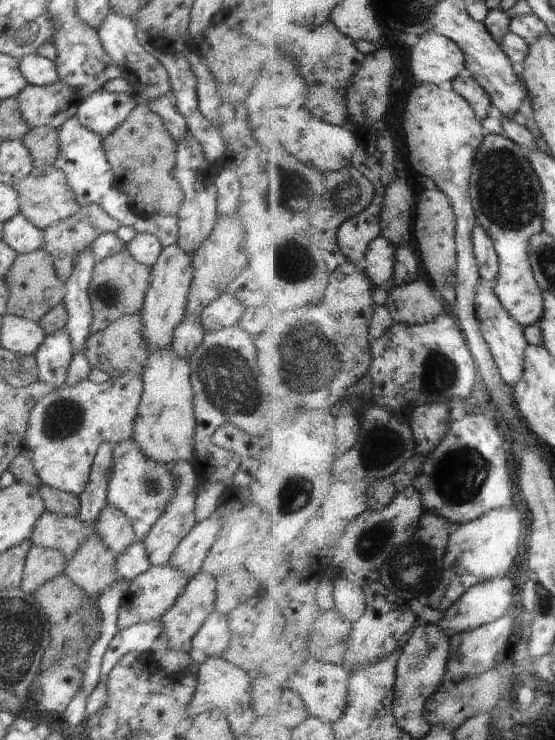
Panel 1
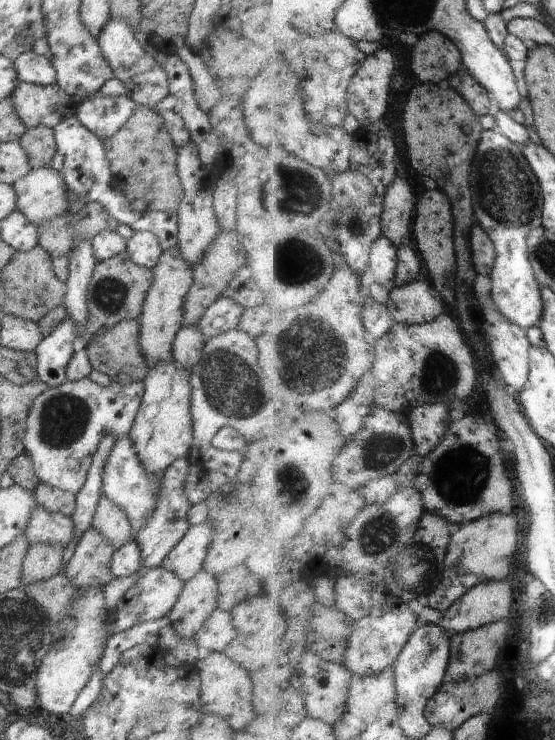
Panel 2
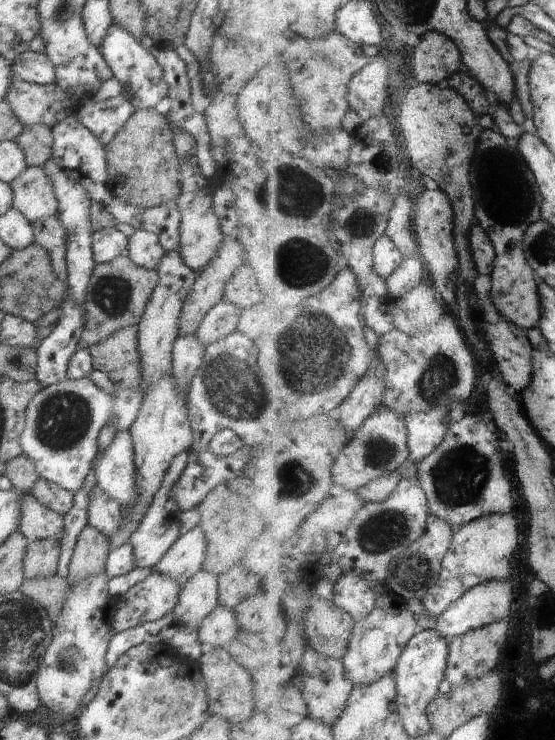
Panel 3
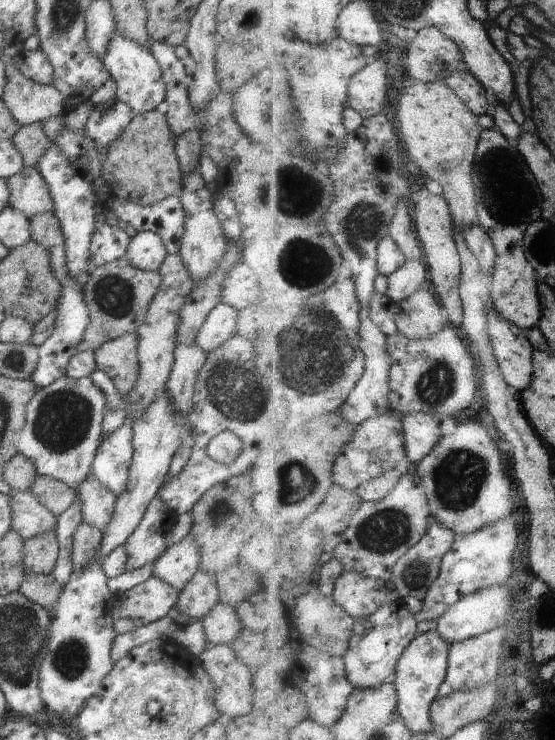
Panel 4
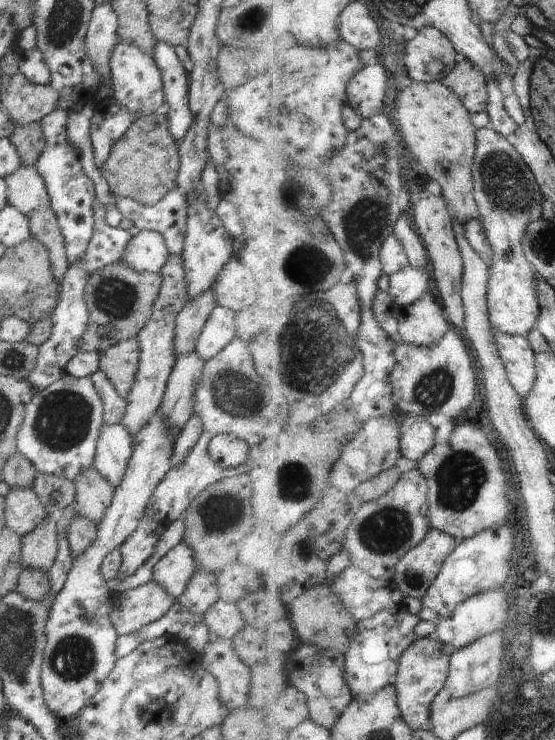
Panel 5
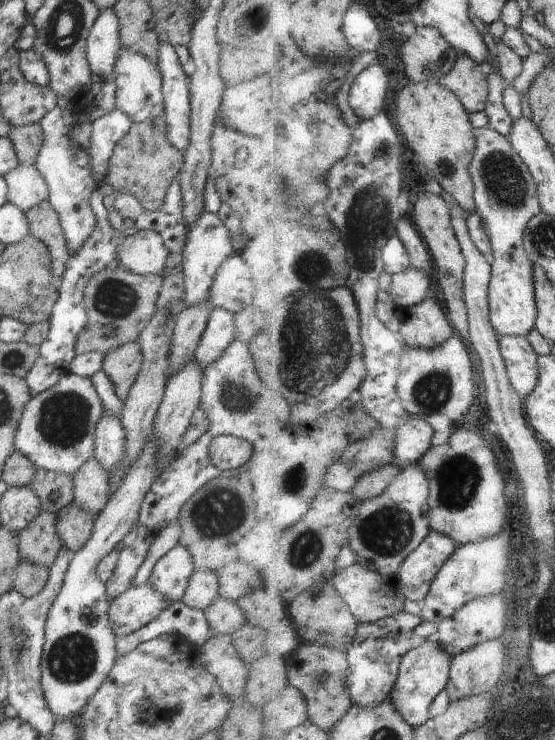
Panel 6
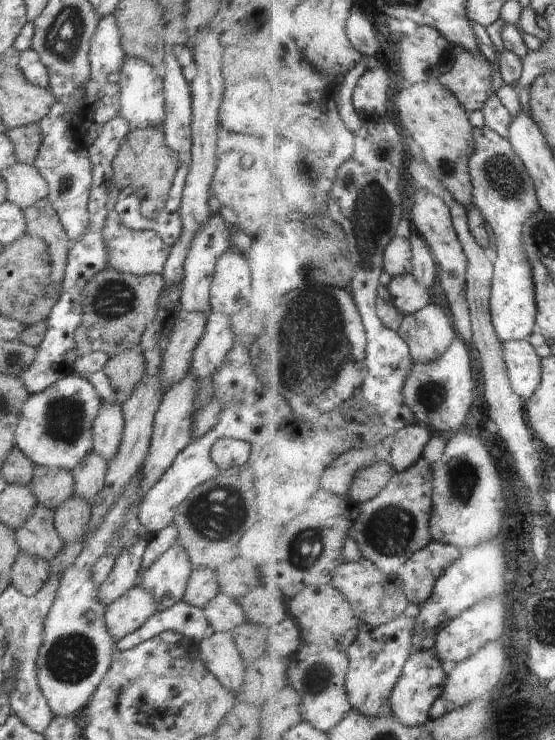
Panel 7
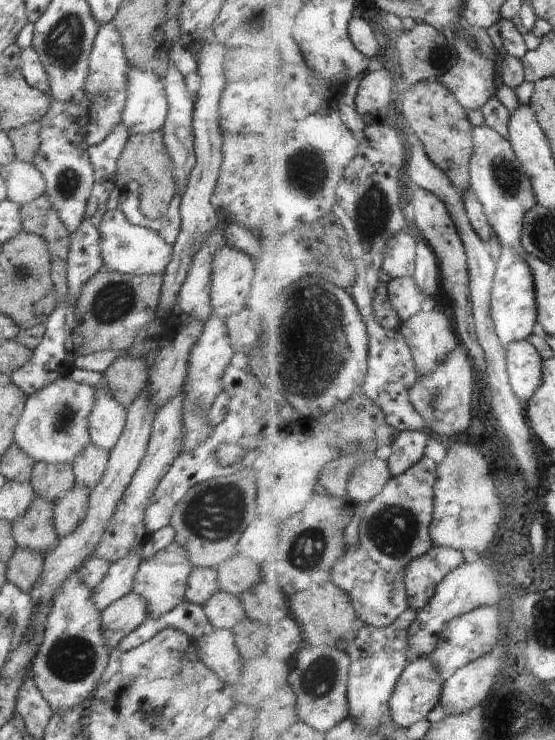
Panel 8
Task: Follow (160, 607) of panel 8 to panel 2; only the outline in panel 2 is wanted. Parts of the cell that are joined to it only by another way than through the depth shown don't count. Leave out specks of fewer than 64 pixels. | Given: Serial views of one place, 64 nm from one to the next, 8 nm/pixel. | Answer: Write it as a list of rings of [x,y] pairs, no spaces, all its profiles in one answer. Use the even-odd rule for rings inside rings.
[[[206,522],[192,525],[162,562],[162,568],[174,572],[184,582],[191,580],[200,570],[203,570],[214,536],[212,524]]]

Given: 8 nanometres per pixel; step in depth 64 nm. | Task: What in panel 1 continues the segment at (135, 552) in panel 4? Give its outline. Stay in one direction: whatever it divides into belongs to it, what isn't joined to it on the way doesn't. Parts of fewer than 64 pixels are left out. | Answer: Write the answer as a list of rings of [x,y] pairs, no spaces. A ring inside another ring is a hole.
[[[181,461],[171,464],[171,474],[177,480],[175,496],[166,506],[161,518],[149,531],[149,536],[143,542],[145,545],[150,565],[166,565],[177,548],[177,545],[192,531],[197,524],[195,518],[196,496],[198,492],[199,477],[193,462]]]

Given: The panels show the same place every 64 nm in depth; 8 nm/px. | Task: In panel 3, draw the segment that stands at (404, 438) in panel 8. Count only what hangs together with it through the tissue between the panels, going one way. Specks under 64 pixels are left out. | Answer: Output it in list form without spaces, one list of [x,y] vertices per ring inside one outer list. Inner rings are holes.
[[[442,406],[428,412],[418,412],[416,416],[412,416],[412,420],[408,418],[412,459],[424,461],[445,441],[449,431],[448,420],[450,412]]]

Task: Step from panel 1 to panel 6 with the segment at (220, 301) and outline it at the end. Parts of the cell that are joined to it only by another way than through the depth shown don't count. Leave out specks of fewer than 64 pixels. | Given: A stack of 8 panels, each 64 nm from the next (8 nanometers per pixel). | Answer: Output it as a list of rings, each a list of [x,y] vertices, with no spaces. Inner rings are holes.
[[[211,310],[193,358],[202,370],[216,362],[224,354],[224,350],[236,340],[235,317],[236,315],[227,310]]]

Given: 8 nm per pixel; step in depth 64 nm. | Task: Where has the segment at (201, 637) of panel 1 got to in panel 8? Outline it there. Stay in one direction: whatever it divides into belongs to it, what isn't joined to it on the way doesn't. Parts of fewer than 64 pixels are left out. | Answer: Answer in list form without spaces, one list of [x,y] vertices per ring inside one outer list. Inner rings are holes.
[[[222,590],[213,594],[202,606],[215,629],[231,629],[246,618],[238,597]]]

